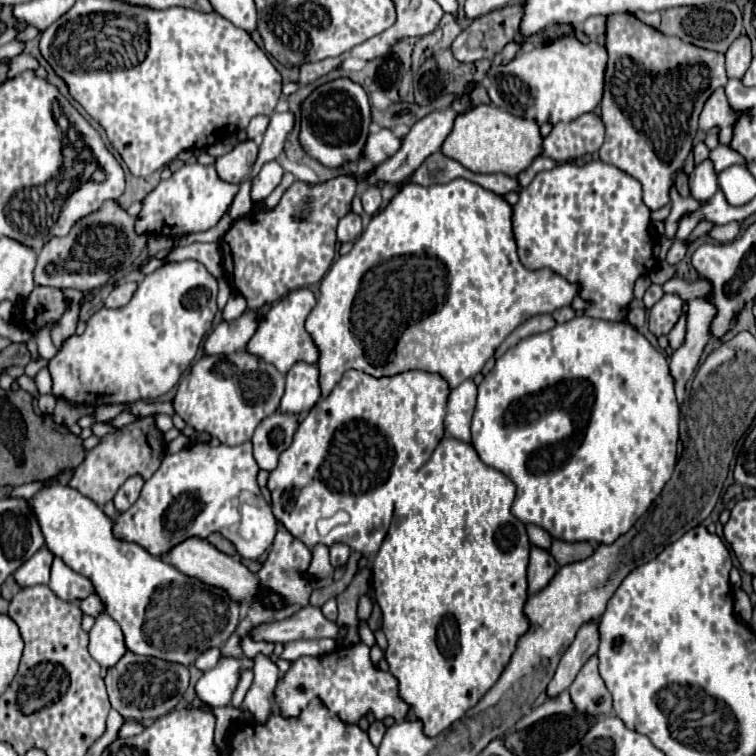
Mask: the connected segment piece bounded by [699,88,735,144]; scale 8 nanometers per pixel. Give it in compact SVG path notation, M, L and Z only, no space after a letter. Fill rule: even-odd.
M719 88L707 98L707 102L703 106L703 112L699 116L699 128L709 130L713 126L719 126L721 128L721 132L719 132L721 144L729 144L729 140L731 140L731 124L733 122L735 122L735 116L729 110L725 90Z

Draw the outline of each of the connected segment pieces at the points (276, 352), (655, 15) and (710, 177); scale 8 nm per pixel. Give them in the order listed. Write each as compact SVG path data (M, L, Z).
M299 288L289 292L285 298L281 298L279 302L275 302L261 318L259 328L255 332L255 336L249 340L247 344L247 352L263 358L265 362L275 364L275 368L283 374L289 372L289 368L299 360L299 362L307 362L307 364L315 364L319 360L319 348L315 346L311 334L307 334L305 330L305 320L309 316L309 312L315 308L315 296L309 288Z
M637 10L637 12L635 12L635 16L637 16L643 24L653 26L653 28L657 28L657 26L659 26L659 20L661 20L659 12L643 12L643 10Z
M709 158L695 166L695 170L689 176L689 186L691 186L691 194L697 200L707 200L707 198L711 198L719 190L717 174L715 174L713 162Z

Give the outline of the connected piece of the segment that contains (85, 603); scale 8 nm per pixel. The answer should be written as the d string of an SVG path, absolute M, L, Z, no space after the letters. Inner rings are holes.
M89 594L87 598L83 598L79 602L79 606L81 606L81 612L89 614L89 616L97 616L99 612L103 612L103 604L101 604L101 600L99 600L97 594Z

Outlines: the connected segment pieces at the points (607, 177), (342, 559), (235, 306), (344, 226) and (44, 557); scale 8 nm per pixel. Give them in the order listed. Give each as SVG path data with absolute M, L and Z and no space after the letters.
M593 160L585 166L567 162L559 168L539 172L533 182L521 190L519 202L513 206L513 232L523 266L529 270L549 266L569 282L579 282L579 294L593 302L585 314L601 320L623 320L623 308L633 300L633 282L655 266L649 222L651 212L641 200L641 182L601 160Z
M333 544L331 546L331 564L333 566L345 564L347 558L349 558L349 554L351 554L351 548L347 544Z
M233 292L231 294L231 298L229 298L229 302L227 302L227 306L225 306L225 310L223 310L223 320L235 320L235 318L239 318L243 312L247 310L247 304L245 304L245 300L243 300L243 296L239 296L237 292Z
M349 212L345 214L341 220L339 220L339 226L337 226L337 240L341 244L345 242L353 242L363 230L363 224L361 224L361 216Z
M43 546L41 550L37 550L37 552L15 572L15 580L17 580L21 586L47 584L47 582L49 582L49 574L51 574L51 562L53 562L53 554L47 550L47 546Z

